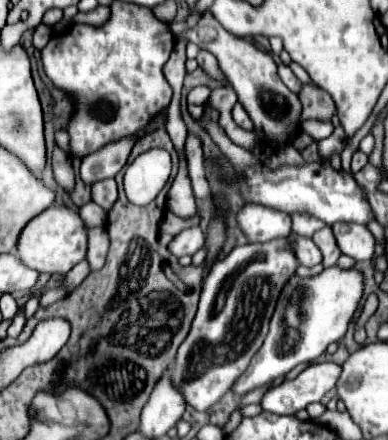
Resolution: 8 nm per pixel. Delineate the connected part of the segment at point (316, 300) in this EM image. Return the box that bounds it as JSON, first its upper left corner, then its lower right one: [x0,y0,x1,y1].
[234,265,364,393]

